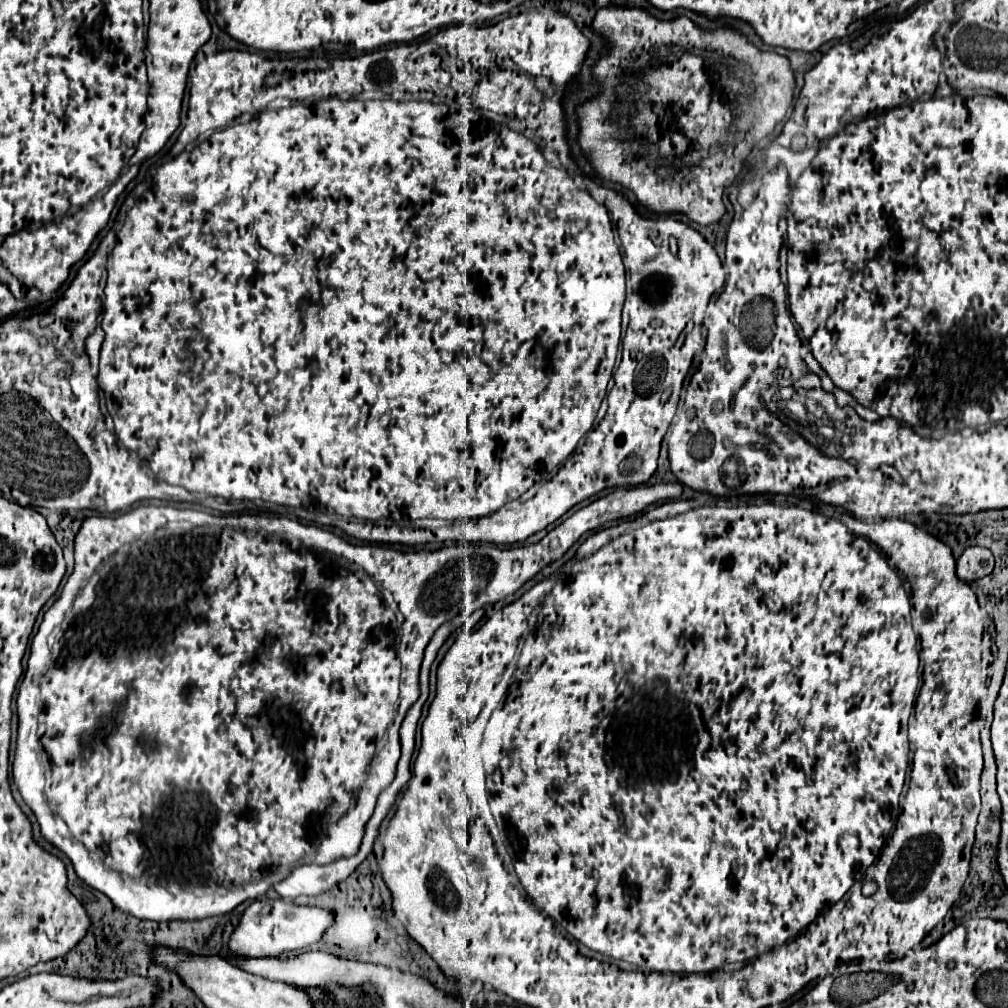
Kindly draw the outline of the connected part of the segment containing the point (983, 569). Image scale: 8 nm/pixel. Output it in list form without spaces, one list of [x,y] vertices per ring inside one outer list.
[[[968,547],[958,559],[958,577],[976,581],[990,575],[994,569],[994,555],[984,547]]]

